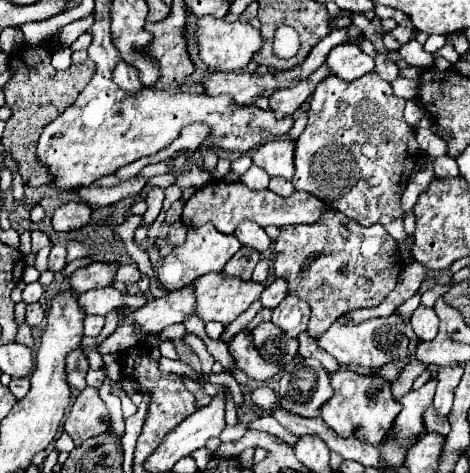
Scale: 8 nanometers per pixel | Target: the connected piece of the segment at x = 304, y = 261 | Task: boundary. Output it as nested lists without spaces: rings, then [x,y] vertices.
[[[327,206],[317,224],[281,228],[279,238],[273,242],[271,262],[271,274],[287,282],[287,294],[297,296],[311,306],[307,334],[313,338],[321,336],[321,332],[325,332],[325,328],[343,312],[371,308],[383,302],[395,288],[401,270],[397,242],[381,224],[363,228],[331,206]]]

